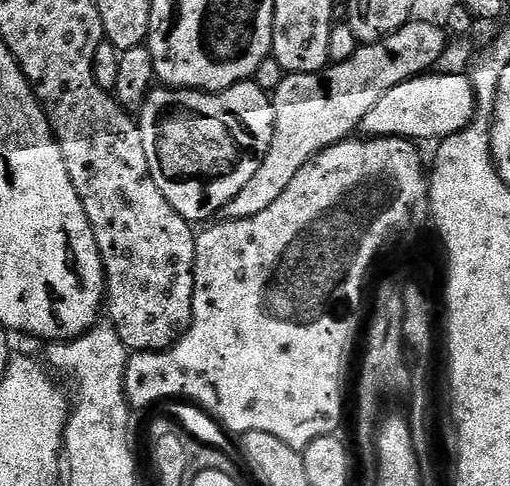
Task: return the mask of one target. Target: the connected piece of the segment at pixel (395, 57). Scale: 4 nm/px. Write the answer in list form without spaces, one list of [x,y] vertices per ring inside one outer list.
[[[411,19],[389,36],[361,43],[350,58],[329,63],[320,72],[285,75],[272,96],[274,138],[270,150],[266,150],[266,158],[262,158],[258,170],[254,170],[254,178],[250,178],[250,182],[246,182],[246,186],[242,186],[242,190],[238,190],[223,208],[223,219],[254,218],[254,214],[262,214],[266,206],[274,206],[282,190],[294,182],[294,174],[298,174],[298,170],[322,150],[334,146],[339,140],[349,139],[386,90],[394,90],[394,86],[435,69],[448,44],[447,39],[449,37],[441,25]]]

